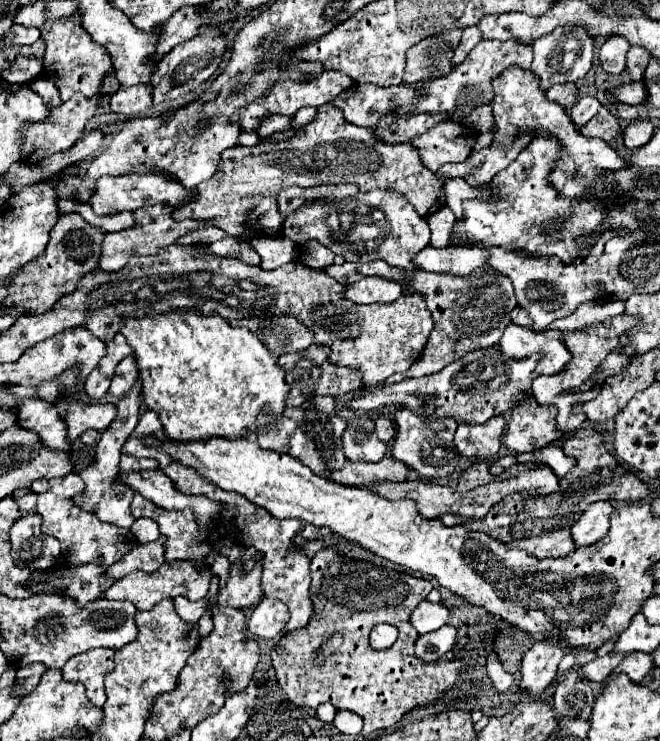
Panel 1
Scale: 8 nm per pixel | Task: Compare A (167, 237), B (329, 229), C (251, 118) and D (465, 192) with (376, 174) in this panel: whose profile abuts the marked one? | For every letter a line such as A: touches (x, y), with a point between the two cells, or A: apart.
A: touches (191, 218)
B: touches (399, 192)
C: touches (325, 104)
D: touches (443, 192)

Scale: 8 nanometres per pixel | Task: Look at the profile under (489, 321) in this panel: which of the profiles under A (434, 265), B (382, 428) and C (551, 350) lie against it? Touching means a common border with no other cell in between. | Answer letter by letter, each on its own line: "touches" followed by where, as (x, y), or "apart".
A: touches (450, 274)
B: apart
C: touches (503, 333)

